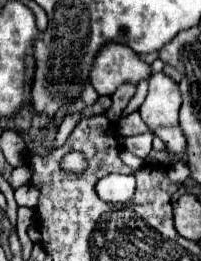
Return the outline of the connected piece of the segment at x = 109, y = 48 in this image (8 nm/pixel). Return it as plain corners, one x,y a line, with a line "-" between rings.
111,42
105,44
95,58
91,84
101,96
111,96
121,82
133,82
137,86
149,76
151,66
145,64
137,52
133,52
129,46

